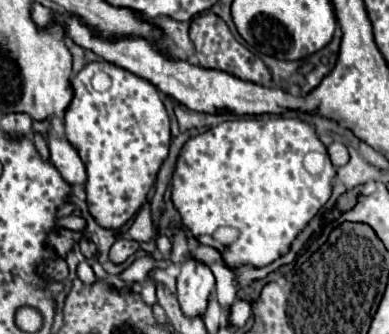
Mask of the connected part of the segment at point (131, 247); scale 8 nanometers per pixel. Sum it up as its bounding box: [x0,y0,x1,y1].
[109,238,140,264]

